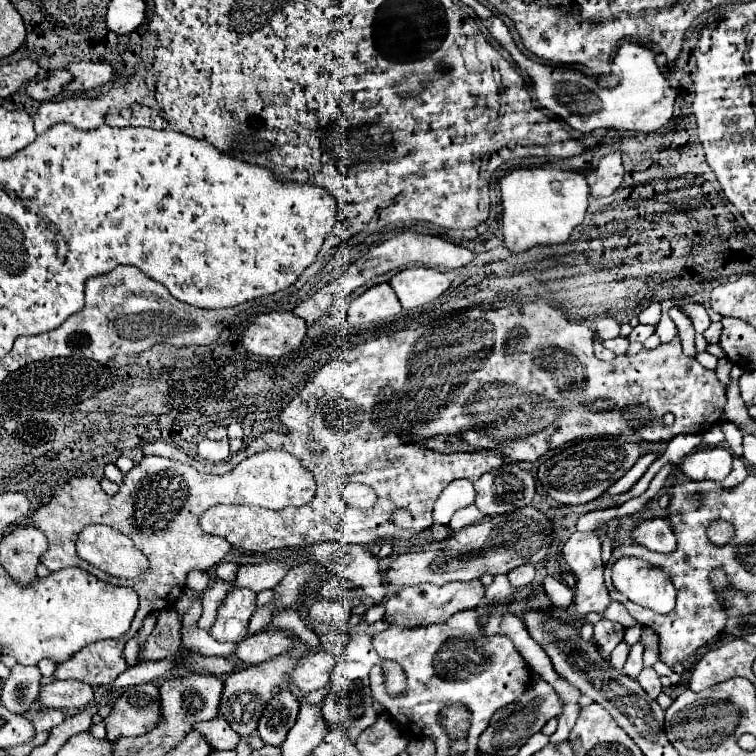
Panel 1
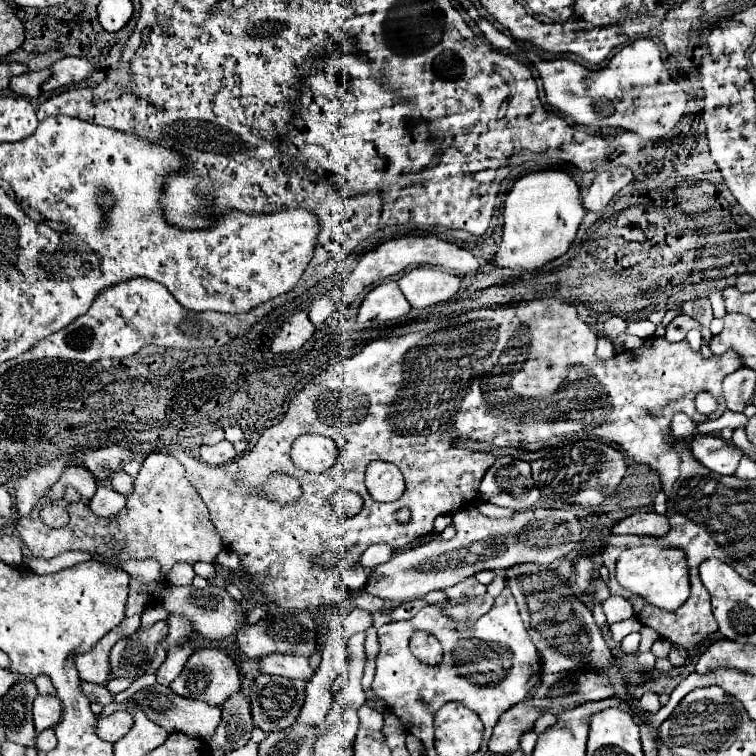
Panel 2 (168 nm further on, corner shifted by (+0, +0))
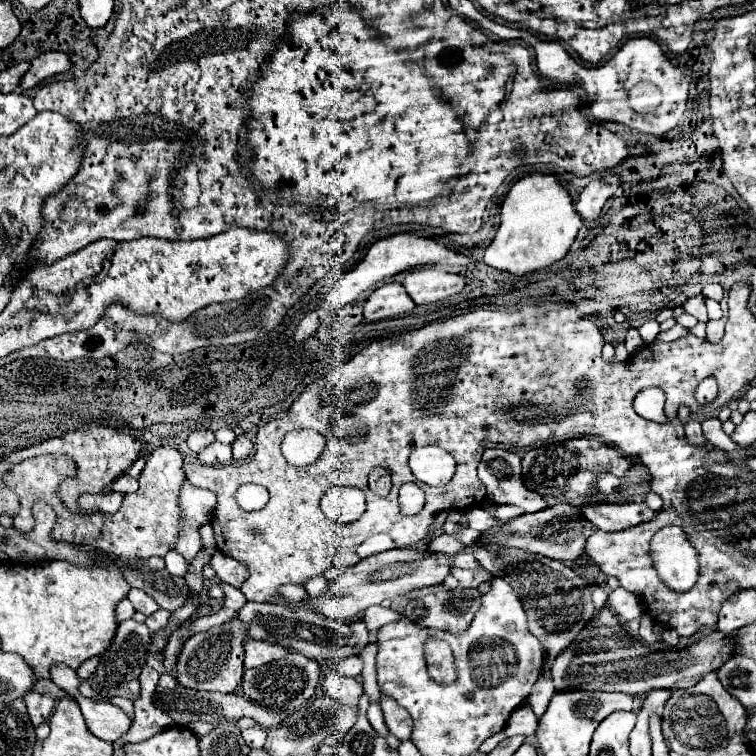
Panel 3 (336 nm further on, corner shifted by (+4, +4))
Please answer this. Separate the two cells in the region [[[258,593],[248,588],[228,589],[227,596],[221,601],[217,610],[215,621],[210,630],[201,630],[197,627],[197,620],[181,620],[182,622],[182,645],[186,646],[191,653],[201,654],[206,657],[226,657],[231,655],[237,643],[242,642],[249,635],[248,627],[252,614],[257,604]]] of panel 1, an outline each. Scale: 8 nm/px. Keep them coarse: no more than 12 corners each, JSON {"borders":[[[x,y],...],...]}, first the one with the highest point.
{"borders":[[[228,589],[208,630],[219,643],[239,643],[258,593]],[[181,620],[182,645],[206,657],[231,655],[237,643],[219,643],[197,620]]]}

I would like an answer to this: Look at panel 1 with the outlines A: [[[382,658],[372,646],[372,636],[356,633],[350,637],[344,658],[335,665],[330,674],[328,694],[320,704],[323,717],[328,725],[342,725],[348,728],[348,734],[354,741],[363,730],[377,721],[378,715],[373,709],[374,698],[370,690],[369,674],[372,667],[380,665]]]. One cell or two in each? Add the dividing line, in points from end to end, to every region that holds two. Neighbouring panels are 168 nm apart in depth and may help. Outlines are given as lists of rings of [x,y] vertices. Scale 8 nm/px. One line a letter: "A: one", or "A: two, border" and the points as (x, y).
A: one

